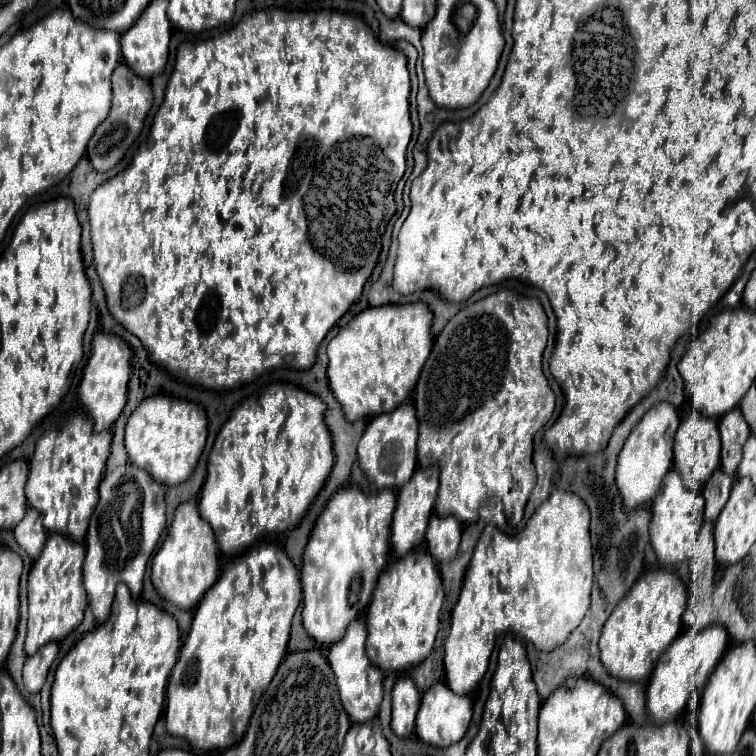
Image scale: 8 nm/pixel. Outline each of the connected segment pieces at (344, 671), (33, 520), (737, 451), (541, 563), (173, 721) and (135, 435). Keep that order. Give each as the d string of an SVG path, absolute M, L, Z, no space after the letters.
M355 620L347 628L347 634L343 636L343 640L339 640L337 644L333 644L329 648L329 664L335 672L339 696L341 696L343 708L347 710L353 724L365 724L365 722L373 720L379 712L379 704L383 698L383 686L381 686L383 672L375 672L375 666L367 660L367 654L363 648L365 638L367 638L365 624L361 620Z
M27 508L27 514L25 518L15 526L13 534L15 534L15 540L17 544L35 560L39 556L39 552L43 550L43 544L47 540L47 534L43 530L43 524L41 524L41 516L39 512L35 512L35 508Z
M733 408L731 412L727 412L727 416L721 418L719 432L721 432L721 442L723 442L721 468L723 468L723 472L727 472L729 476L735 478L737 466L743 458L743 446L751 434L739 408Z
M561 490L551 492L551 496L529 518L521 534L513 538L505 536L495 524L485 526L467 568L459 600L451 612L451 630L445 640L445 678L447 686L455 694L469 694L479 684L479 680L487 672L495 638L501 632L519 632L519 636L529 640L537 650L551 652L567 640L571 630L579 626L589 608L593 586L593 556L587 532L587 506L583 504L583 500L579 500L579 496Z
M257 544L247 554L225 566L215 588L197 606L191 632L181 646L179 660L169 676L165 726L173 736L185 738L197 750L227 750L235 746L247 730L249 718L275 676L285 652L291 630L291 618L301 602L301 580L295 564L283 548L275 544Z
M151 396L143 400L131 414L125 430L125 448L129 460L145 470L155 482L165 486L175 486L185 482L205 448L207 440L207 416L205 410L193 402L169 398L169 396Z

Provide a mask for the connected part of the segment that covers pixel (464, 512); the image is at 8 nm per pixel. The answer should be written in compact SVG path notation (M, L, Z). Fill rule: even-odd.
M499 290L467 308L461 308L441 330L441 334L435 338L435 346L421 370L421 376L415 384L415 394L413 394L413 406L419 422L419 440L417 440L417 460L419 466L431 466L437 464L441 470L441 486L439 486L439 496L435 502L435 514L437 516L457 516L461 524L473 524L479 520L479 508L487 502L487 498L495 498L503 504L507 522L511 526L517 526L523 518L525 504L529 500L529 494L535 486L535 468L531 462L531 448L533 448L533 436L535 432L551 418L553 408L555 408L555 394L551 392L547 378L543 374L543 350L547 344L547 316L543 312L543 306L539 304L537 298L525 298L513 290Z

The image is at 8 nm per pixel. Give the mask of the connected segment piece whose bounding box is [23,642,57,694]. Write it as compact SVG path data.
M51 642L51 644L45 644L43 648L39 648L39 652L35 656L27 658L27 662L23 666L23 682L25 682L27 692L35 694L41 690L55 656L57 656L57 642Z

